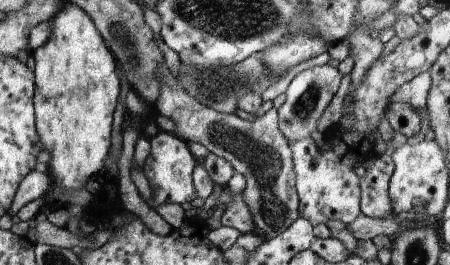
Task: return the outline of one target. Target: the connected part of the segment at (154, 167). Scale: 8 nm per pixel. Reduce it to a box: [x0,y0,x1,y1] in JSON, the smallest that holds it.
[143,130,196,205]

